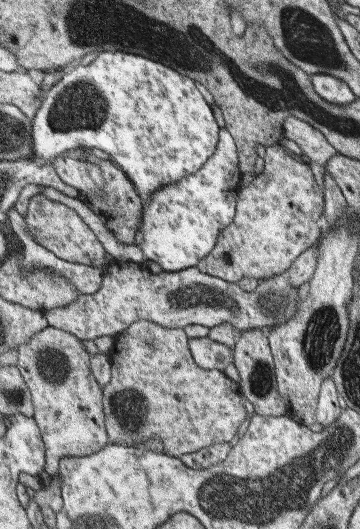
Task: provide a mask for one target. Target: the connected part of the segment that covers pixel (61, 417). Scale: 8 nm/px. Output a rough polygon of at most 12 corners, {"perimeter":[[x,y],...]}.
{"perimeter":[[48,326],[18,346],[45,472],[109,442],[84,341]]}

